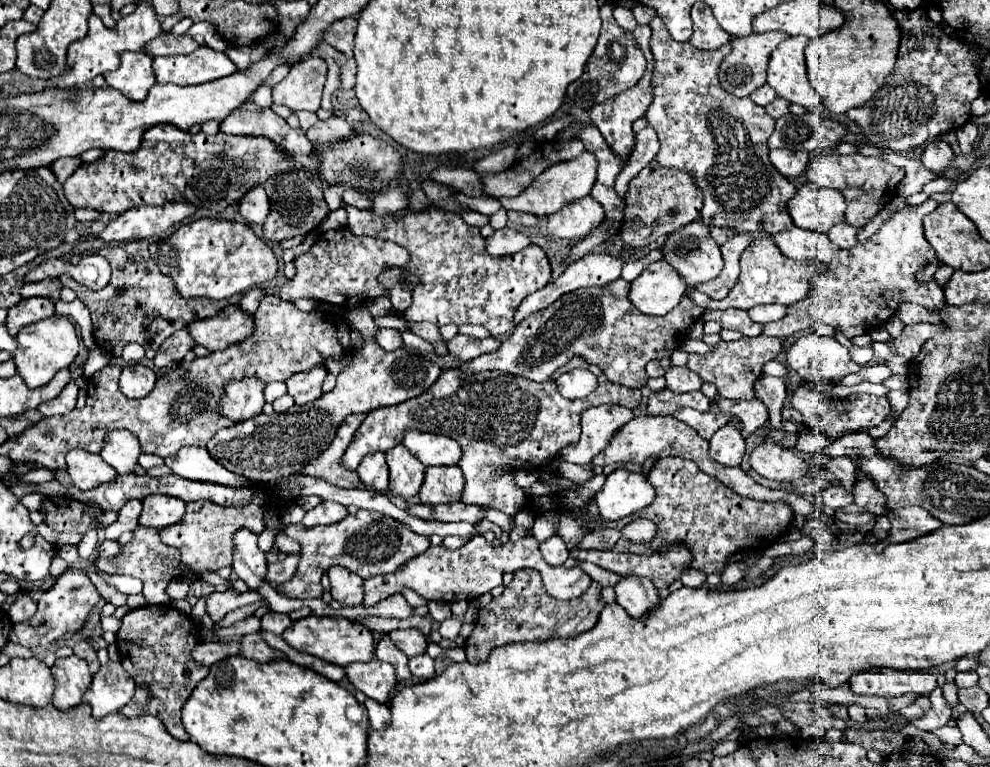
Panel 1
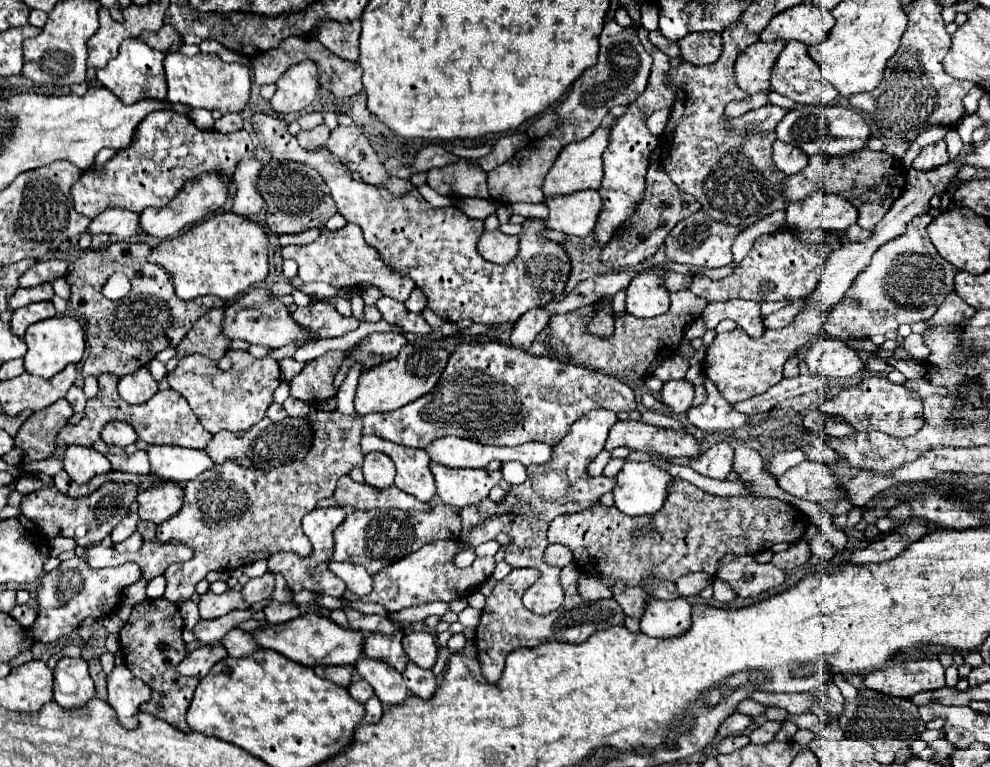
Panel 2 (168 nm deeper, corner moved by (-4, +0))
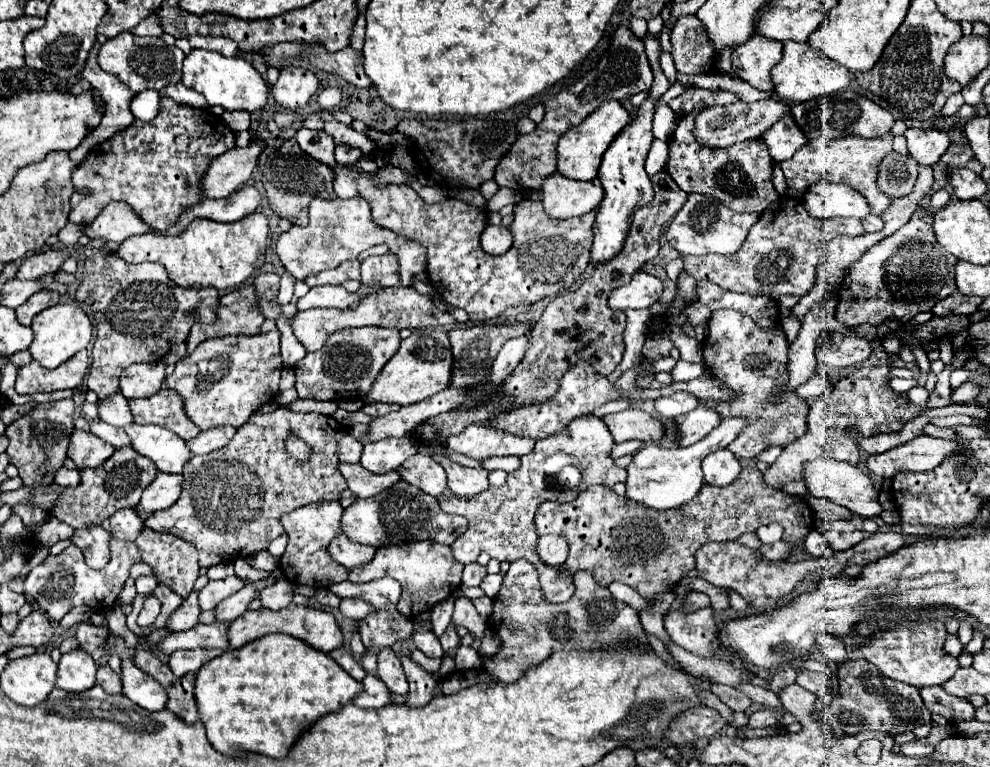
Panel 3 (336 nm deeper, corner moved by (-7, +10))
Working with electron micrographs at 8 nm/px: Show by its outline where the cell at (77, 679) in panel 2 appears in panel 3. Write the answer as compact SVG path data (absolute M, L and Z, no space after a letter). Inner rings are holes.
M74 650L62 654L58 662L58 680L56 688L66 692L84 692L96 684L96 662L88 652Z

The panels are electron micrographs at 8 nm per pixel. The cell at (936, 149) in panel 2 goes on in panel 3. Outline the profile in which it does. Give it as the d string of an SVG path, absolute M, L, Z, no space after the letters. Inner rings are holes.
M908 128L904 136L908 140L910 156L922 166L934 166L950 146L950 138L934 128Z

